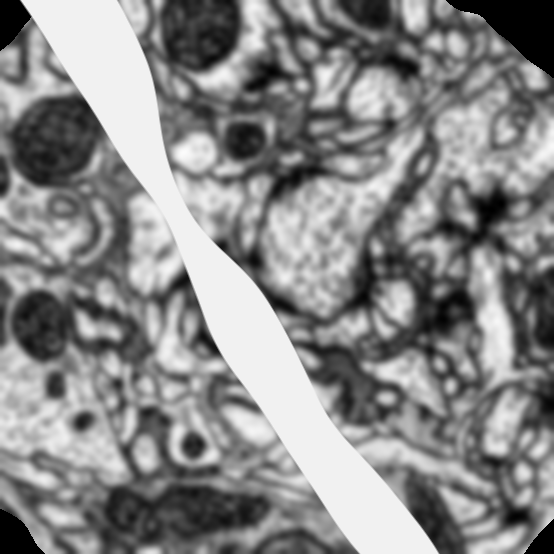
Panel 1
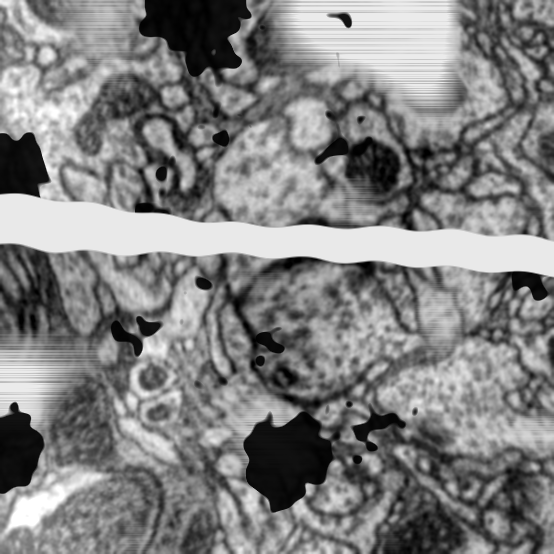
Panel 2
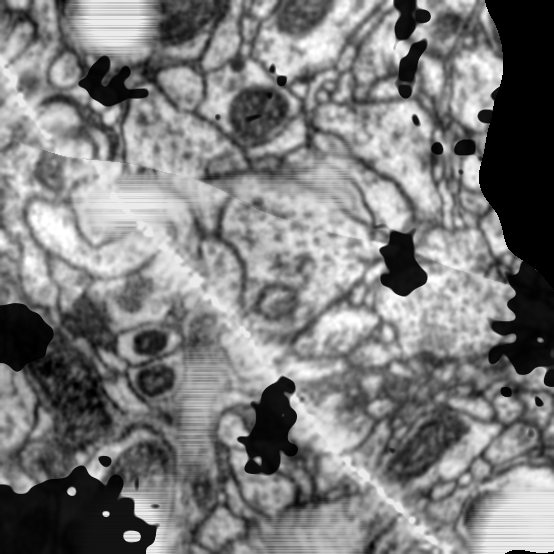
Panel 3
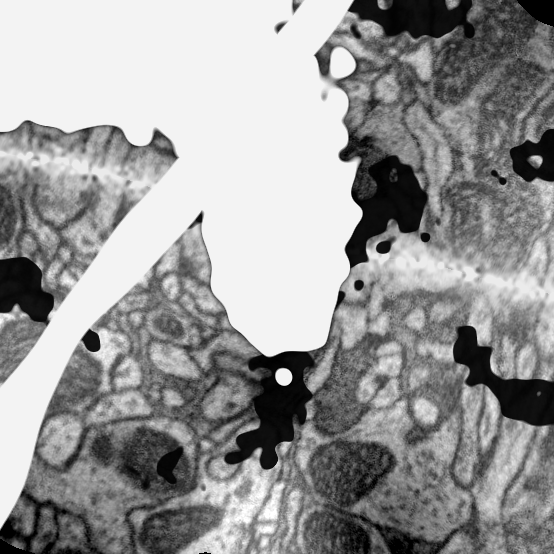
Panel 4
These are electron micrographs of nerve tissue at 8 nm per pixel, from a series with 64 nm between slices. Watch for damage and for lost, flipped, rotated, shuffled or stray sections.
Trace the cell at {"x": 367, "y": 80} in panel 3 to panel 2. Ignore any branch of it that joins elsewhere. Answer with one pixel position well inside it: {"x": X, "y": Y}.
{"x": 502, "y": 154}

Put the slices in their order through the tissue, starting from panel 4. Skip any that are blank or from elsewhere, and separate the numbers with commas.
4, 1, 2, 3

